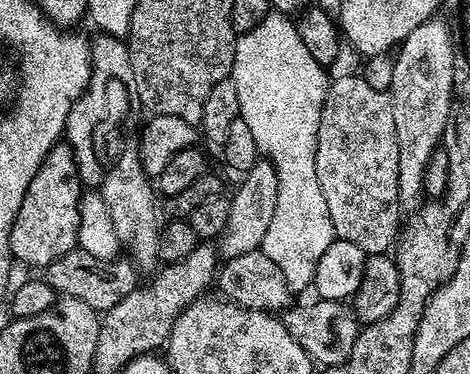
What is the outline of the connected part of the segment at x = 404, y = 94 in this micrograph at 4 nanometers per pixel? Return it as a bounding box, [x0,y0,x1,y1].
[390,18,454,214]

